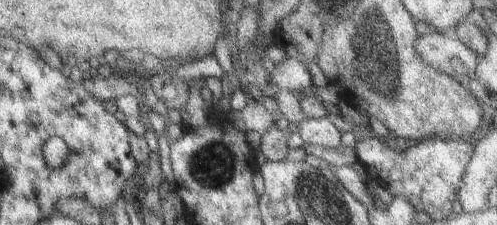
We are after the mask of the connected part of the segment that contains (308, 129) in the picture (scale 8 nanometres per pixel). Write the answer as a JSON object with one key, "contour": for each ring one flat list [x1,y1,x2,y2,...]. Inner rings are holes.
{"contour":[[306,118,292,128,302,143,318,147,336,147,340,143,340,131,326,118]]}

